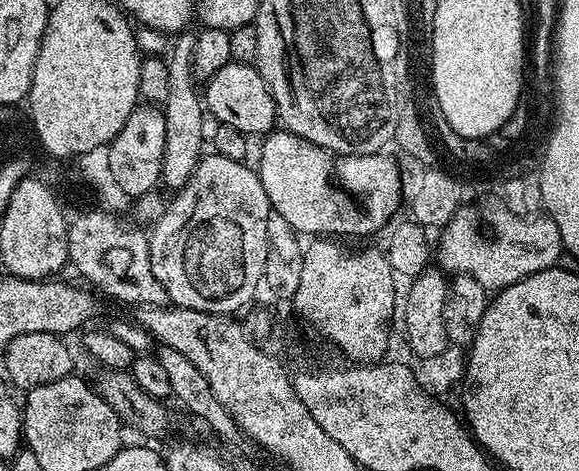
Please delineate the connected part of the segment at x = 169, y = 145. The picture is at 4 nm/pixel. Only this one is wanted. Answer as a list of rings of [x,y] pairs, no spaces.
[[[183,31],[173,38],[172,52],[165,58],[168,67],[169,90],[166,104],[161,106],[164,115],[164,163],[162,164],[161,184],[167,185],[170,191],[183,189],[188,183],[188,179],[196,171],[198,162],[204,153],[202,150],[204,101],[199,90],[198,93],[194,90],[196,82],[192,71],[192,55],[195,47],[195,34]]]

